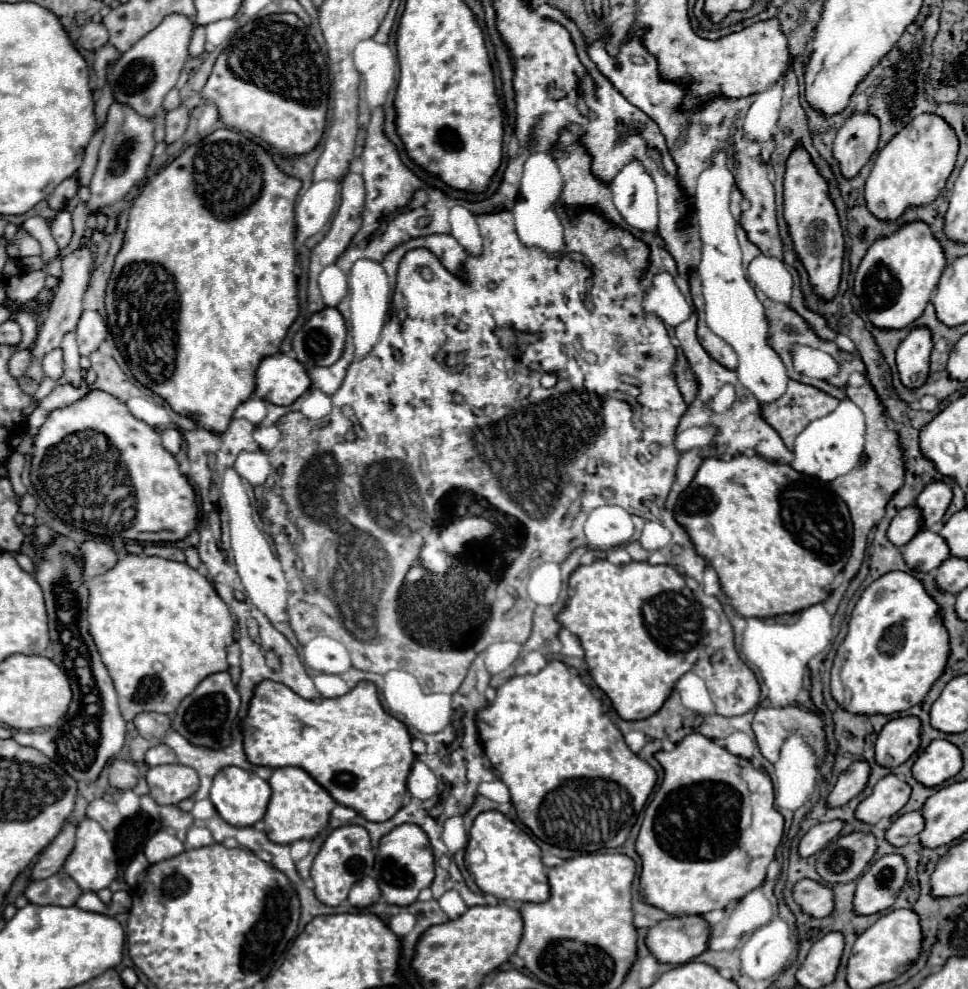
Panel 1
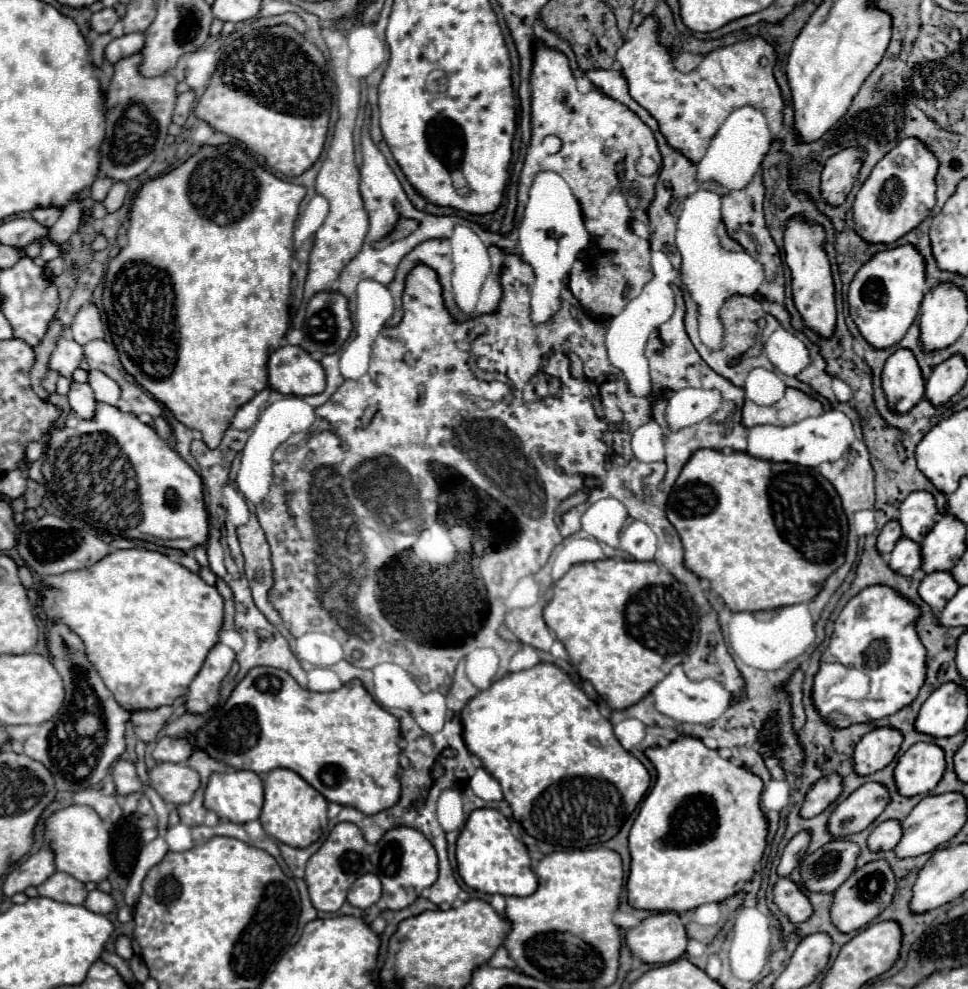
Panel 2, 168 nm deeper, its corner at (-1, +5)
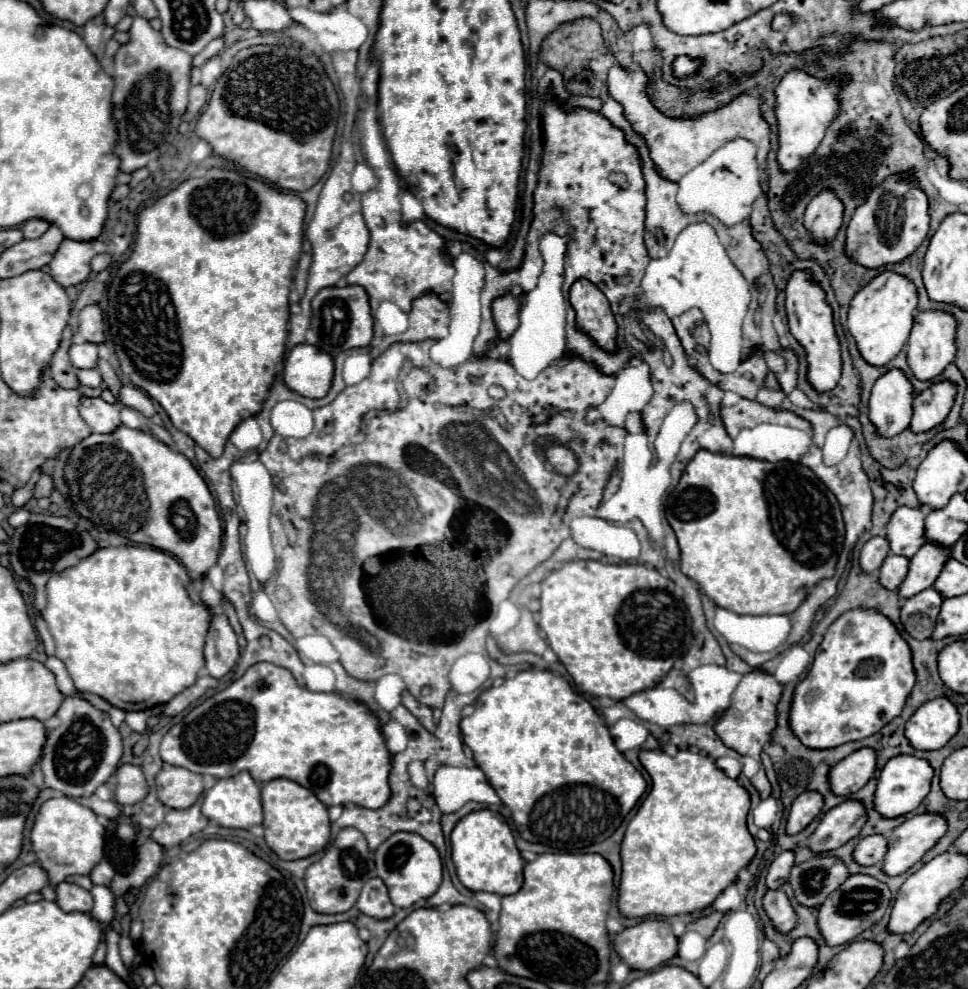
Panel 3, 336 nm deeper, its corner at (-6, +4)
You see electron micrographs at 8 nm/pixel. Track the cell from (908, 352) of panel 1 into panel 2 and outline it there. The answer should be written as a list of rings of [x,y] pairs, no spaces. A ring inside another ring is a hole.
[[[899,349],[887,359],[881,373],[881,387],[889,409],[901,415],[911,411],[923,399],[925,379],[909,349]]]

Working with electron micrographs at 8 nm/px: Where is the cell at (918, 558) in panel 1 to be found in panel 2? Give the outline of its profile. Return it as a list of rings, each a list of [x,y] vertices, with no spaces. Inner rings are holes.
[[[899,539],[895,549],[889,555],[889,569],[893,569],[899,575],[911,577],[921,569],[921,547],[915,541]]]

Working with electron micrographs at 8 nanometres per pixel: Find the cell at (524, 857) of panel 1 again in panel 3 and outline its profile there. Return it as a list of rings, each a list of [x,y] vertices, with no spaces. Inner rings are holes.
[[[476,810],[464,816],[450,836],[452,842],[452,862],[460,882],[472,892],[494,892],[498,896],[516,894],[524,884],[524,858],[516,848],[510,826],[504,816],[494,810]]]

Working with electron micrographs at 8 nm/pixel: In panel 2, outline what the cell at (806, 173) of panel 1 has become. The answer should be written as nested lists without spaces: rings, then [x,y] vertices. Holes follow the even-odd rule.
[[[801,217],[787,221],[785,229],[785,263],[791,269],[793,303],[805,327],[821,337],[831,337],[835,331],[835,287],[829,267],[829,257],[823,251],[825,233],[819,225],[809,225]]]

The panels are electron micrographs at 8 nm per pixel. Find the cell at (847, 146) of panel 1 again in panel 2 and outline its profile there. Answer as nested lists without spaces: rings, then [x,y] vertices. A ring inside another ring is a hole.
[[[845,149],[831,157],[821,171],[821,197],[837,207],[845,201],[853,187],[853,179],[859,173],[863,161],[863,151]]]

